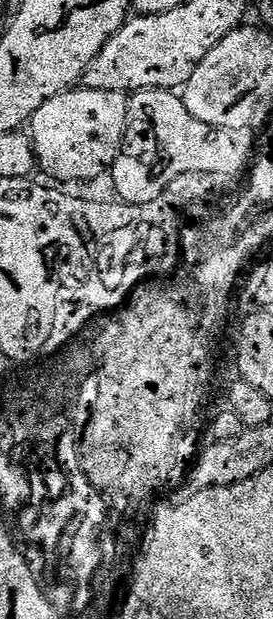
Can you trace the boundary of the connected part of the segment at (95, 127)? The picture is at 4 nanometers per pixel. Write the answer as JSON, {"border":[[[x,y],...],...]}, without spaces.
{"border":[[[69,89],[62,92],[61,95],[55,95],[52,99],[47,99],[43,105],[35,113],[30,120],[30,138],[31,148],[35,152],[35,162],[38,164],[39,170],[44,170],[52,179],[61,179],[64,183],[72,183],[75,179],[79,181],[90,181],[94,177],[105,174],[116,161],[116,156],[120,154],[120,143],[126,138],[126,132],[129,130],[128,121],[128,101],[129,96],[123,91],[89,91],[87,89]]]}

